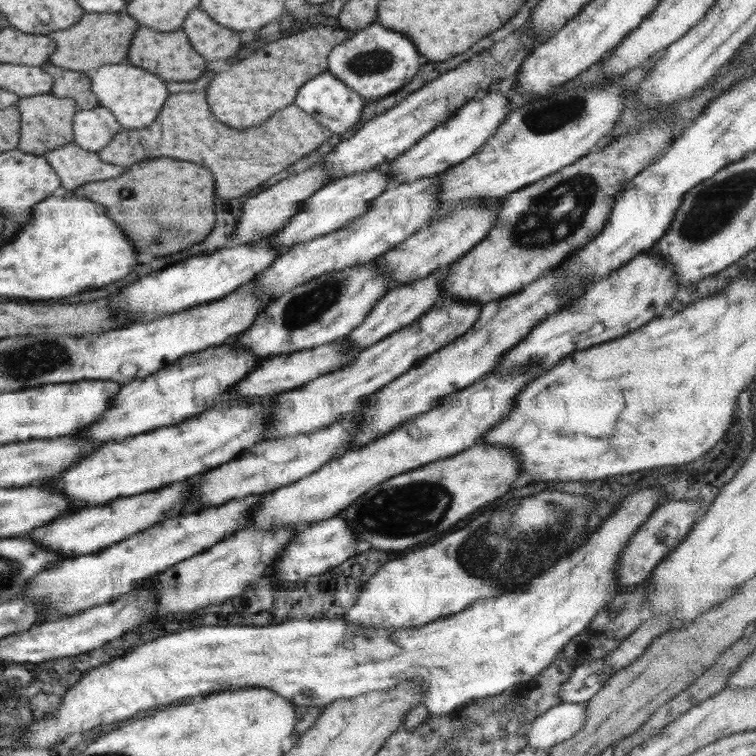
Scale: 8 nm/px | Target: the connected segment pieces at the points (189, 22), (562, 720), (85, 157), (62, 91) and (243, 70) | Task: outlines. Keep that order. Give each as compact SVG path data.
M192 10L184 19L181 30L188 34L192 48L208 60L224 60L241 53L236 52L242 46L240 34L216 24L202 10Z
M564 702L526 725L521 735L530 750L550 750L576 735L584 726L584 703Z
M74 142L45 152L43 157L56 171L62 188L65 188L69 194L89 182L116 178L126 170L124 166L100 160L96 153L84 150Z
M48 61L42 68L53 78L50 92L52 95L58 98L73 98L78 110L92 110L99 105L98 97L91 91L89 74L66 70Z
M310 28L249 51L244 54L244 59L232 64L228 72L216 74L210 82L206 102L212 114L232 128L260 126L274 112L292 104L305 82L326 72L331 50L351 35L351 31L342 28Z

